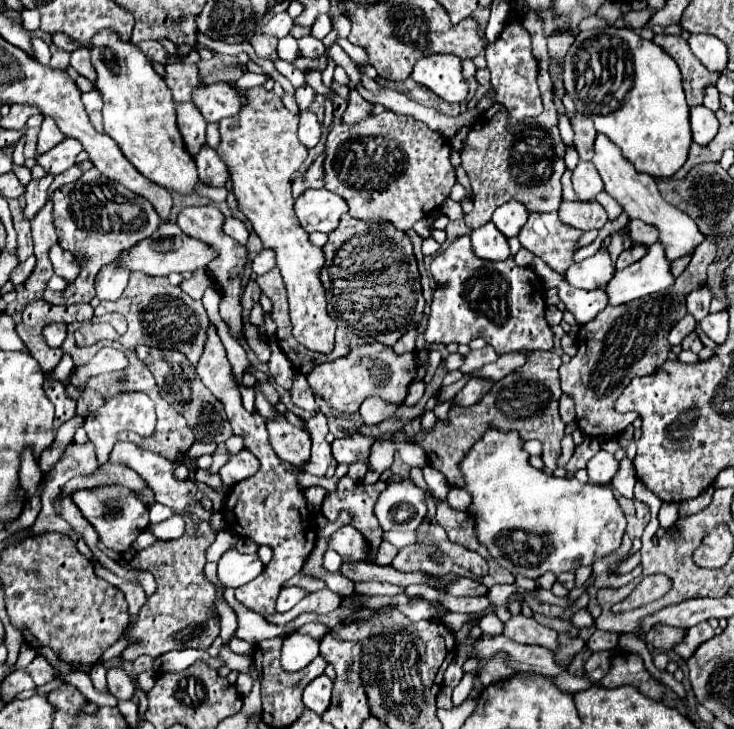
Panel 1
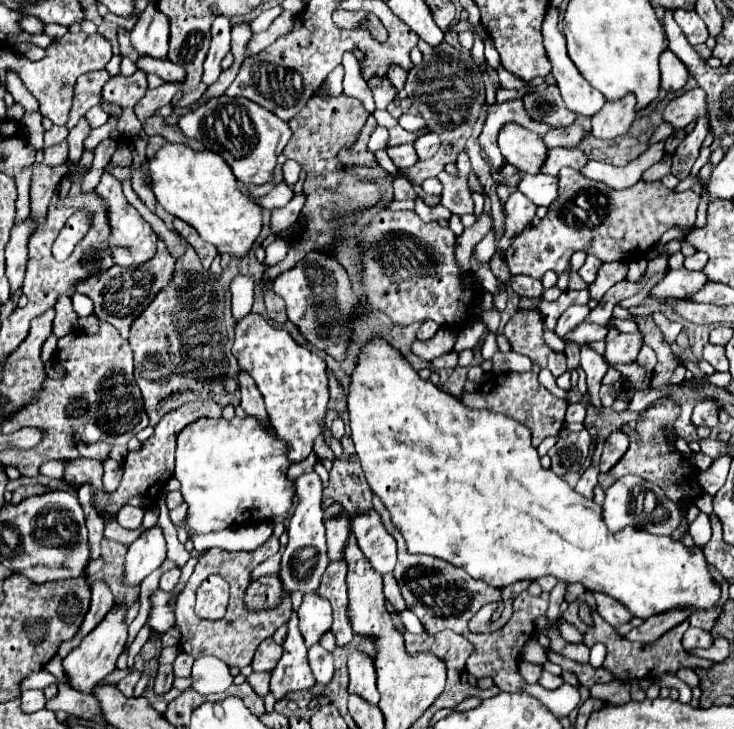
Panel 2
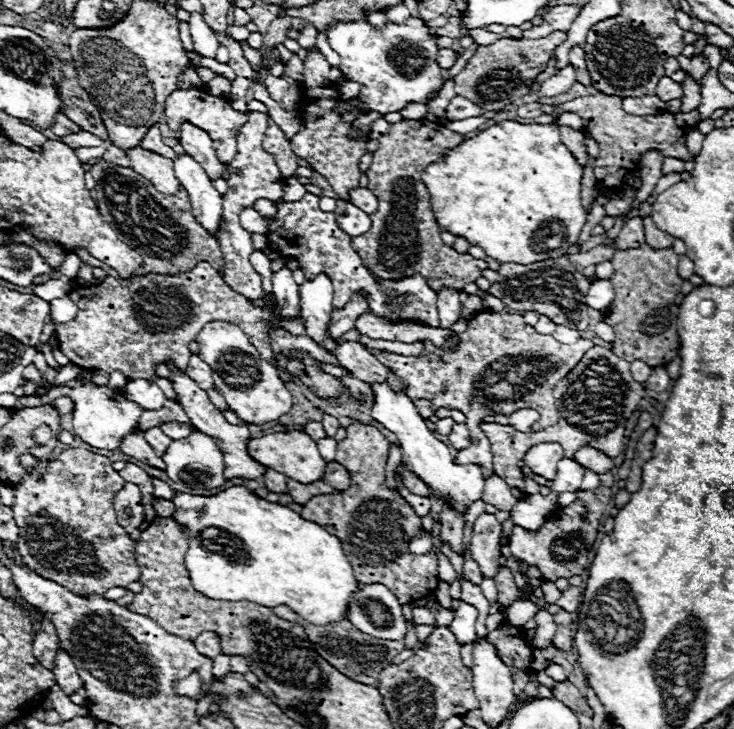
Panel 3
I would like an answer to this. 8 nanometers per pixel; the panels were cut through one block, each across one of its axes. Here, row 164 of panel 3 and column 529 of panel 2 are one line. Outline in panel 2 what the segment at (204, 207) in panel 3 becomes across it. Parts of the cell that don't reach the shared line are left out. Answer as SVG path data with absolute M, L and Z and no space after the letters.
M524 174L516 188L536 206L550 206L558 196L558 178L550 174Z

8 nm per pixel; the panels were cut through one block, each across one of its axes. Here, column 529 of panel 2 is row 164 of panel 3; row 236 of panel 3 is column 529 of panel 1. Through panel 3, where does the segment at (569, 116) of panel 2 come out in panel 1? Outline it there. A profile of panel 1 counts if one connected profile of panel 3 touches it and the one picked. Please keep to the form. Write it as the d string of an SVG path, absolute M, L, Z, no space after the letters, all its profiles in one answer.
M546 70L540 72L540 92L544 100L544 112L534 120L524 120L506 132L506 108L502 108L502 104L494 104L472 124L462 152L462 166L468 172L470 186L474 190L474 210L464 216L468 228L480 228L490 220L498 206L510 200L522 202L528 212L558 210L562 202L560 176L566 170L566 146L558 132L558 112L552 102L552 80Z

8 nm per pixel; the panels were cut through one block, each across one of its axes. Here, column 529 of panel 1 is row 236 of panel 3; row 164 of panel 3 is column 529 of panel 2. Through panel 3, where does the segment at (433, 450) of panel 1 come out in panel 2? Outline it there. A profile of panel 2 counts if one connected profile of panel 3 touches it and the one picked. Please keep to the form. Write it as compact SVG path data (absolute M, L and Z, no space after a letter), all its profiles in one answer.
M506 372L506 374L496 374L488 378L484 384L480 384L474 392L462 392L460 402L468 408L486 408L492 412L506 414L522 424L526 424L532 430L532 444L538 446L544 438L556 436L560 428L564 426L564 414L568 404L562 398L556 398L552 392L548 392L540 382L538 374L534 372Z

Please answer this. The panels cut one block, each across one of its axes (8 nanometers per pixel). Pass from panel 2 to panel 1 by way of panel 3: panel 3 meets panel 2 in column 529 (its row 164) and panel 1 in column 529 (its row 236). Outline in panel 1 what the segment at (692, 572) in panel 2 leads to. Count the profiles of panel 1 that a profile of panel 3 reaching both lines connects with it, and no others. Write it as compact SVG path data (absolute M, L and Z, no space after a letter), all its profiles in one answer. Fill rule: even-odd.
M490 430L464 456L460 468L466 476L466 490L472 494L468 514L478 528L478 540L488 546L488 552L512 574L540 578L544 572L574 572L582 564L592 564L598 556L614 552L626 532L626 518L608 486L582 484L576 478L554 478L528 464L528 454L522 450L522 440L516 432L502 434ZM522 530L538 534L544 542L542 560L536 566L512 564L508 550L502 550L502 536Z

